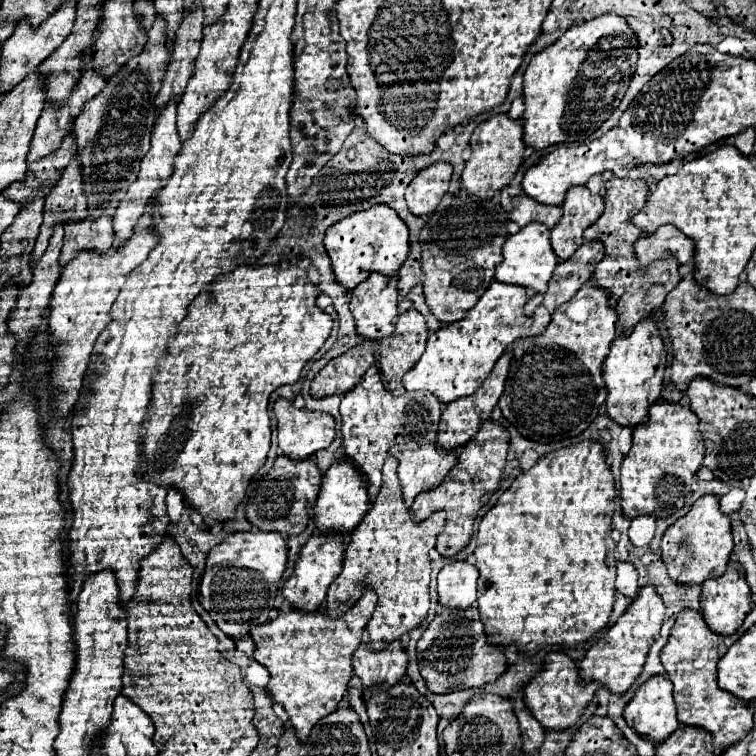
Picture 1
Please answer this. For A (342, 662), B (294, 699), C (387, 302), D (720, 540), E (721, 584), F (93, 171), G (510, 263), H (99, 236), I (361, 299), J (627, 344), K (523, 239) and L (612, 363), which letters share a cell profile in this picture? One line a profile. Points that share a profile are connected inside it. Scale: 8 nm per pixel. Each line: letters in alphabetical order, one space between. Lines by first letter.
A B
C I
D
E
F
G K
H
J L

